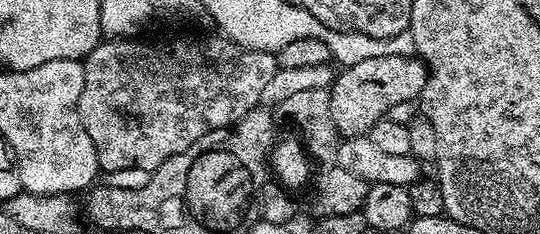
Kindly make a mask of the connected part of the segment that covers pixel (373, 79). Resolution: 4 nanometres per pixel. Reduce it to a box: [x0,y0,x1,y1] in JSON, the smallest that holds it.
[330,55,428,138]

